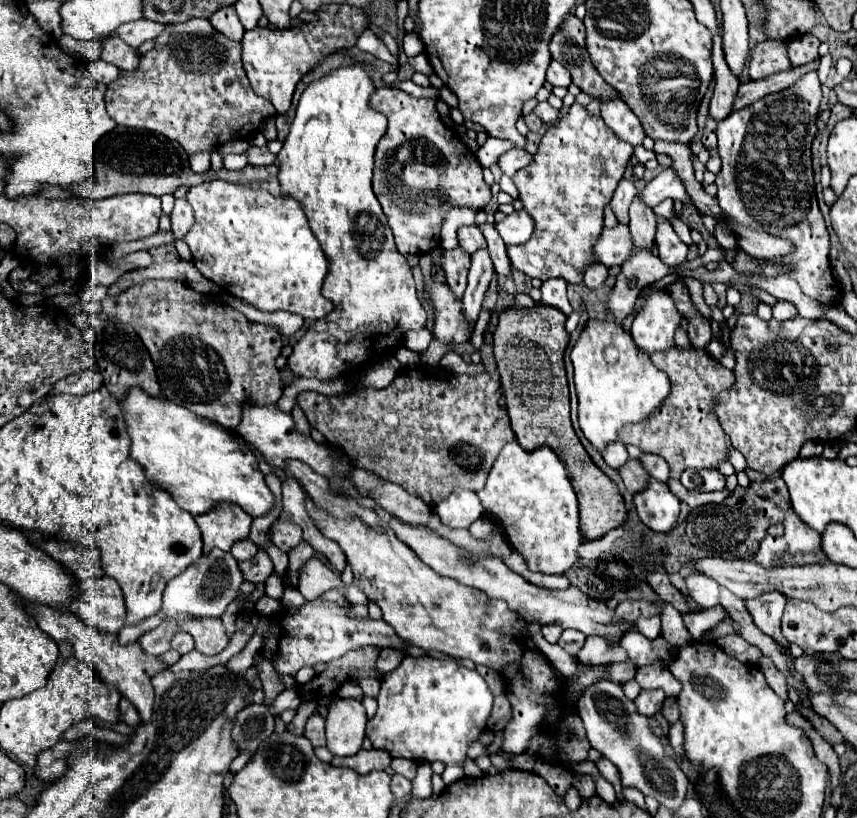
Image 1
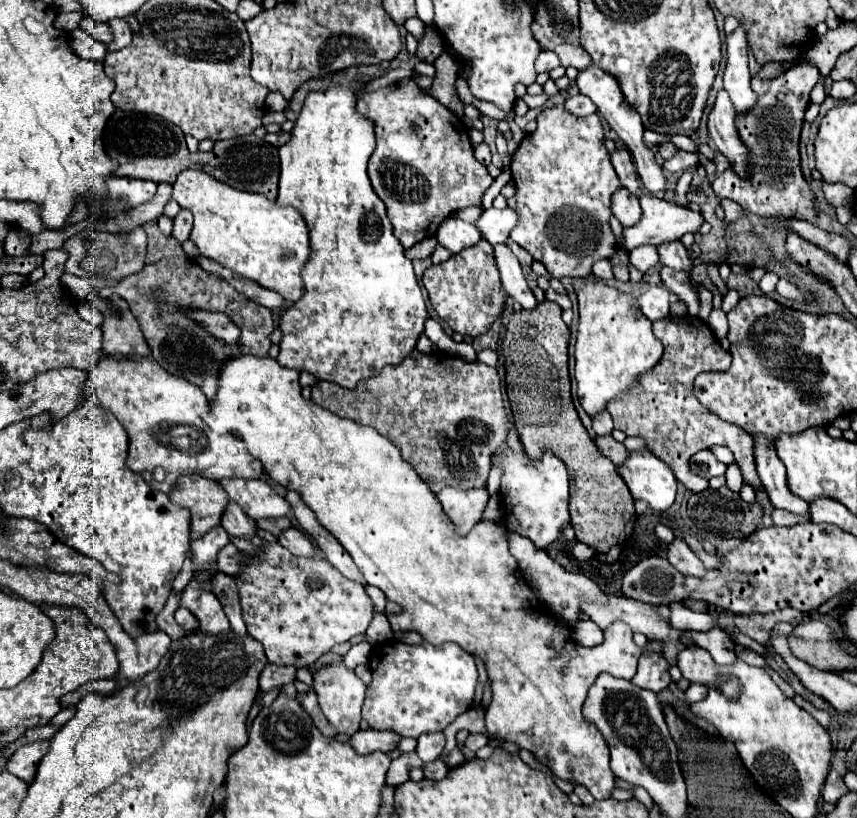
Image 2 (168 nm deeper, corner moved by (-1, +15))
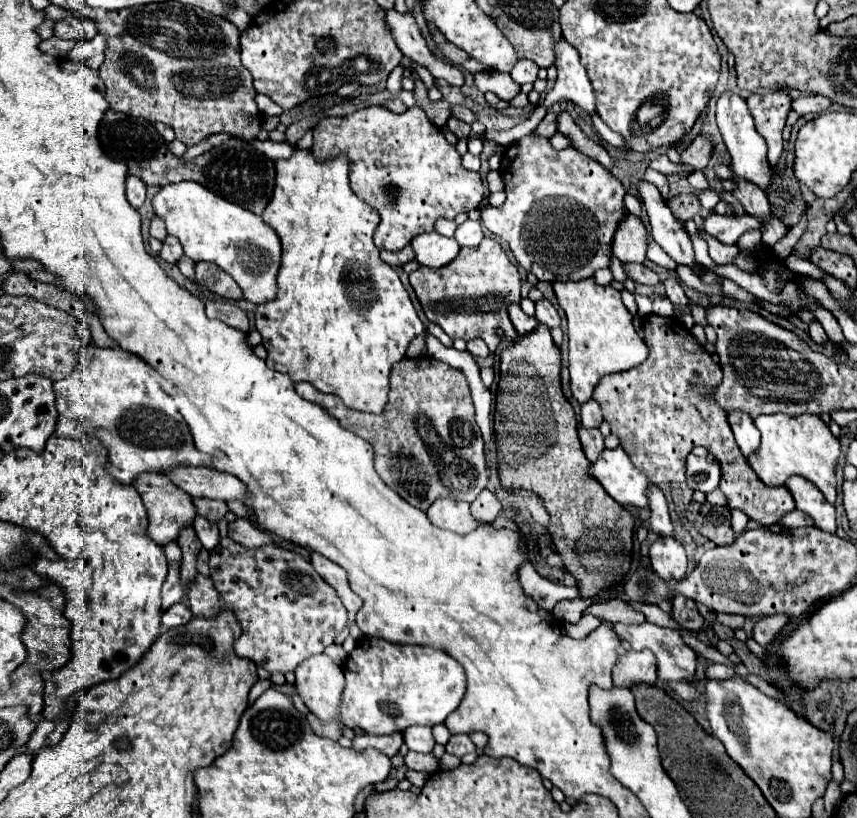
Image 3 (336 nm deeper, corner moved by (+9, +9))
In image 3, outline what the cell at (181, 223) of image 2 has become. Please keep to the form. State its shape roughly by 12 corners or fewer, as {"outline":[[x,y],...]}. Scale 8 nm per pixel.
{"outline":[[173,237],[165,239],[159,257],[177,263],[183,255],[181,243]]}

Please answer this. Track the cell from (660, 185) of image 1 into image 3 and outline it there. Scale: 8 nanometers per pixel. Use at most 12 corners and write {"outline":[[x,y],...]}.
{"outline":[[697,135],[681,161],[703,171],[713,153],[713,139]]}

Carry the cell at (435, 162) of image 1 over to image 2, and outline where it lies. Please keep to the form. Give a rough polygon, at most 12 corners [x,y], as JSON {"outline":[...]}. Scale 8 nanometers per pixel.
{"outline":[[413,79],[365,91],[369,179],[405,249],[481,205],[467,125]]}

